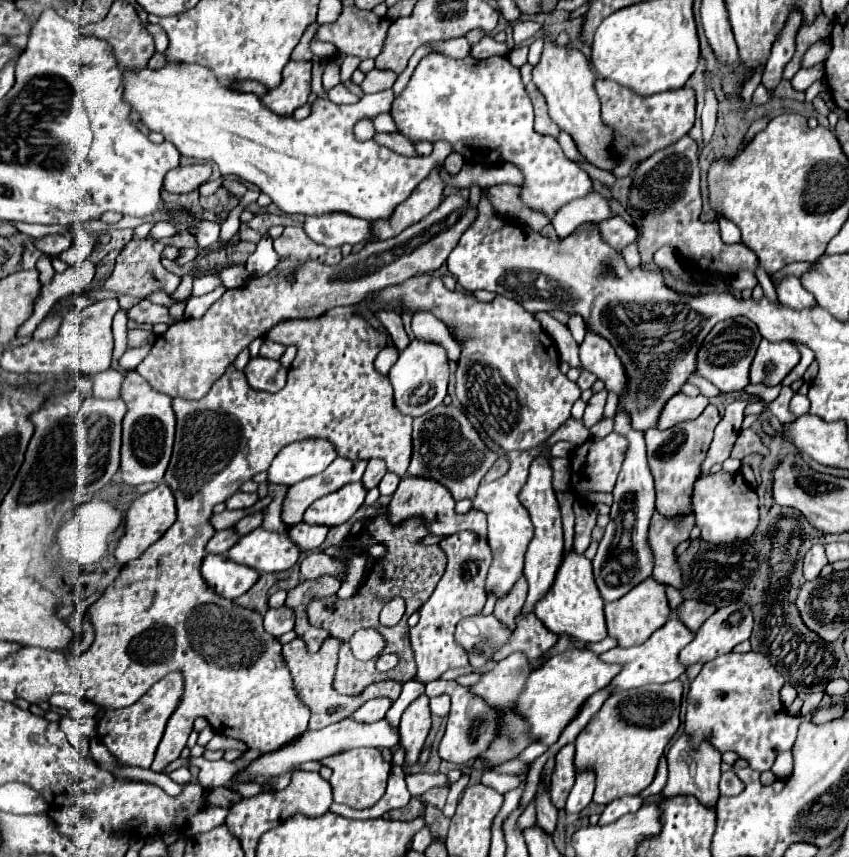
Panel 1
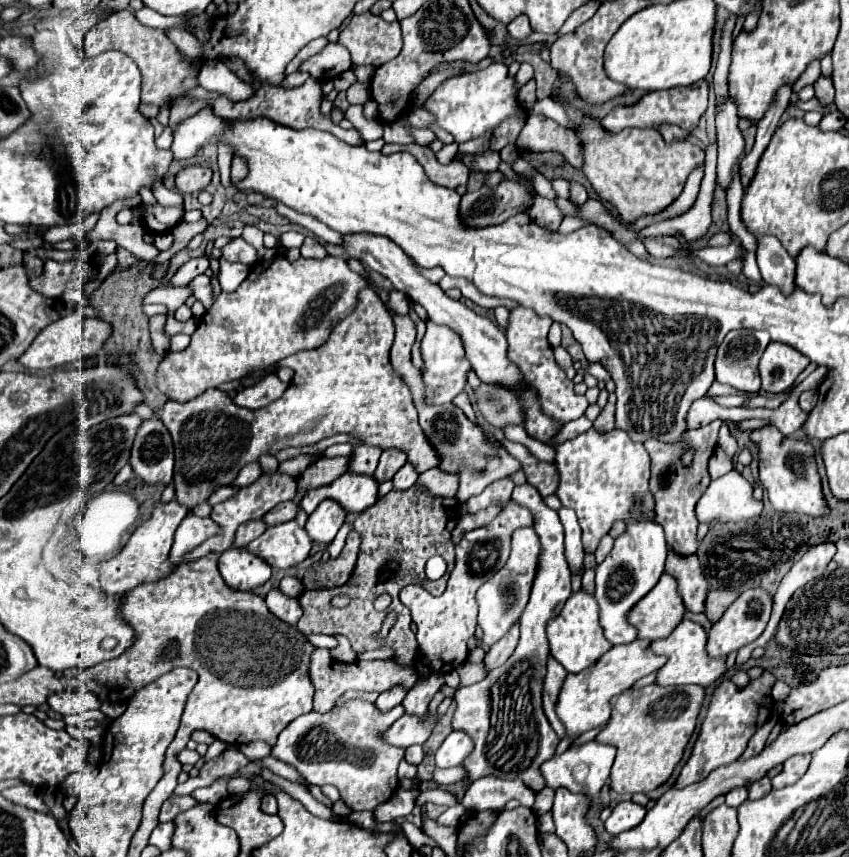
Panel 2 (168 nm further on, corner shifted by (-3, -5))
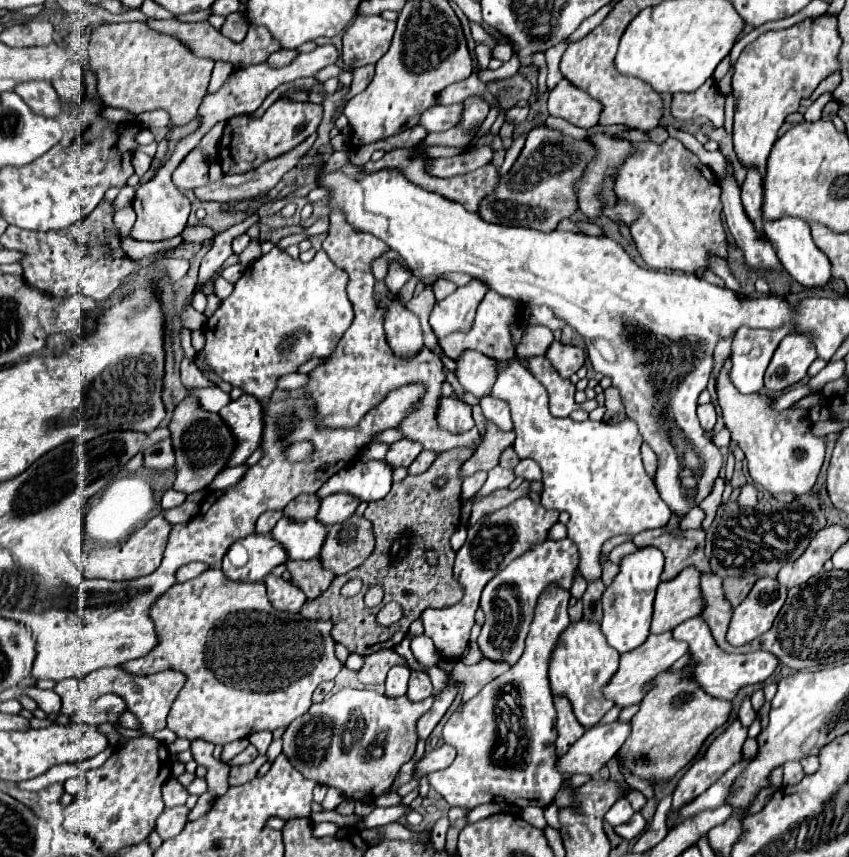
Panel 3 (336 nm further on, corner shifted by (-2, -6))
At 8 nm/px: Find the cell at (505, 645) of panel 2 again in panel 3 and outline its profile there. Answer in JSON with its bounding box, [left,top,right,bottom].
[452,659,510,701]

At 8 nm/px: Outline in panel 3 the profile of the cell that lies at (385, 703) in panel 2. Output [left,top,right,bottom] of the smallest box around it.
[386,667,410,697]

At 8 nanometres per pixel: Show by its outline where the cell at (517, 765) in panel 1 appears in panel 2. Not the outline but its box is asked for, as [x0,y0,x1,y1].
[541,740,615,798]

